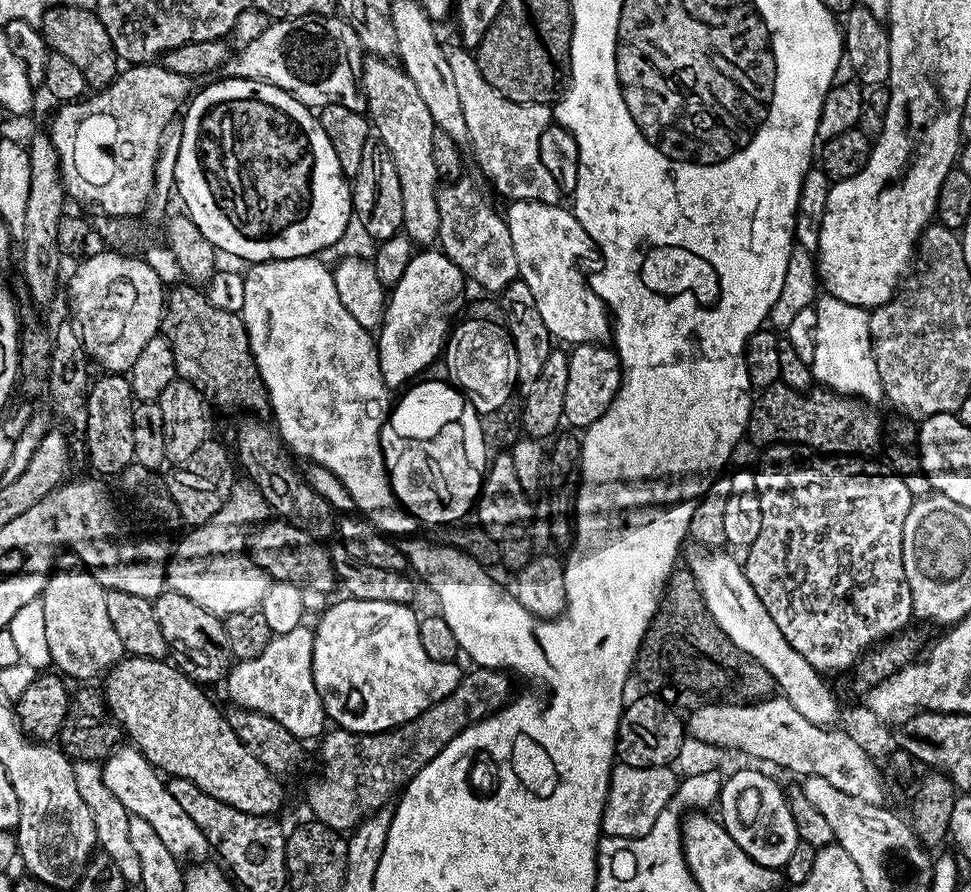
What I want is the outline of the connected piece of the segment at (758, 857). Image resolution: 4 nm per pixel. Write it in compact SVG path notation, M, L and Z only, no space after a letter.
M741 771L725 779L720 787L719 808L720 823L754 862L767 868L783 869L790 854L794 854L794 846L800 843L800 835L785 789L779 783L755 771Z

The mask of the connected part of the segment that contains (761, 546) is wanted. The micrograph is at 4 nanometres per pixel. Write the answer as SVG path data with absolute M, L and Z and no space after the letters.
M774 444L763 449L764 461L755 469L758 502L762 502L762 530L754 538L752 547L747 549L748 560L743 568L750 585L766 606L775 625L782 630L782 637L790 642L798 654L802 654L811 666L821 674L844 672L855 669L859 659L873 646L895 636L897 632L909 627L908 619L913 619L912 591L906 582L906 566L902 566L902 534L906 526L906 514L910 514L914 497L906 490L906 482L876 464L867 464L864 458L849 458L844 454L805 454L799 447L791 444Z

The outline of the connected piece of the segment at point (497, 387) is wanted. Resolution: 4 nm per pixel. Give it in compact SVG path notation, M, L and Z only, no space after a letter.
M472 317L465 321L453 327L446 342L444 363L448 378L468 395L471 407L479 415L493 413L513 399L512 392L519 383L516 344L504 325Z

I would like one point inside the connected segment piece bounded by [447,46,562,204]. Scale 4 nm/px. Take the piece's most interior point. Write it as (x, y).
(504, 134)

